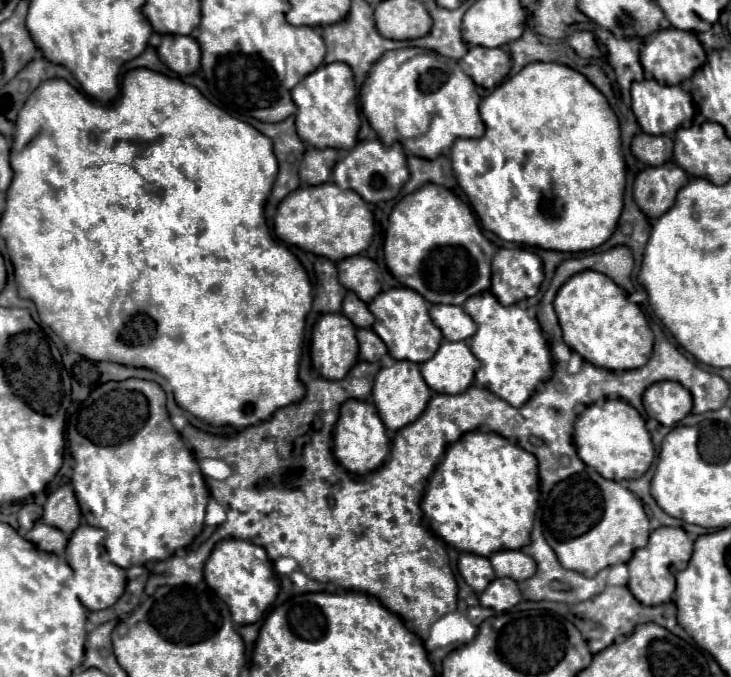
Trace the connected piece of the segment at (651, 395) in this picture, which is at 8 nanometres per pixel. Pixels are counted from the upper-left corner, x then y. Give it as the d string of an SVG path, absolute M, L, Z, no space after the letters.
M656 382L644 392L644 408L662 426L674 426L692 410L692 396L682 384Z

